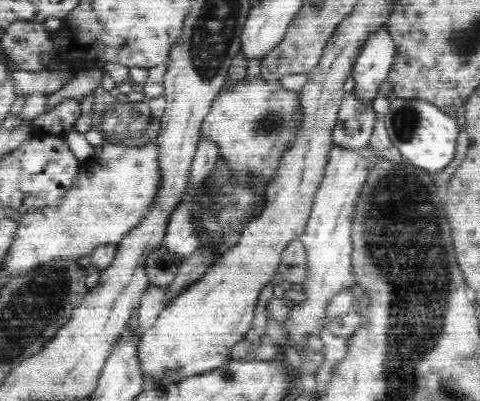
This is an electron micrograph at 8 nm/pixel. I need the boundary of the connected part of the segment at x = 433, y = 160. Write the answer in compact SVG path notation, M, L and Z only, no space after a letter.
M396 98L382 119L390 141L398 147L405 162L428 172L440 171L454 159L458 125L434 104L422 99Z

